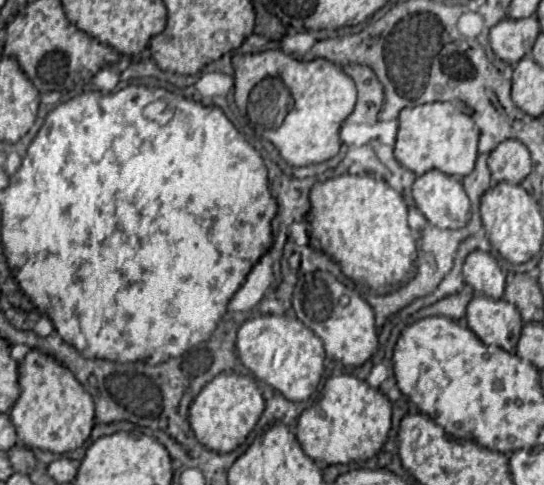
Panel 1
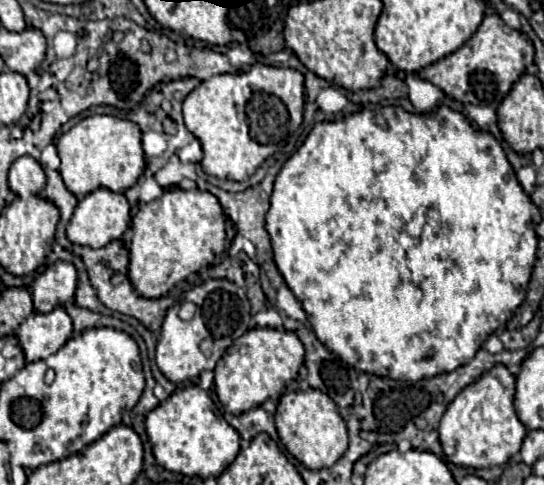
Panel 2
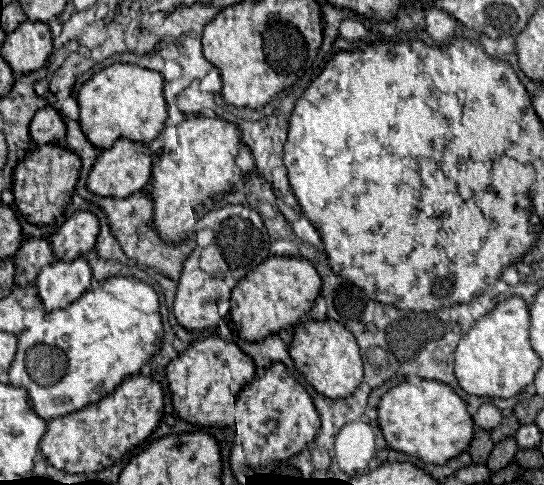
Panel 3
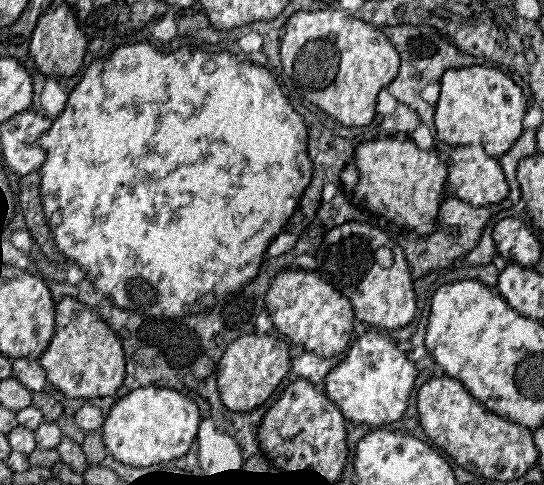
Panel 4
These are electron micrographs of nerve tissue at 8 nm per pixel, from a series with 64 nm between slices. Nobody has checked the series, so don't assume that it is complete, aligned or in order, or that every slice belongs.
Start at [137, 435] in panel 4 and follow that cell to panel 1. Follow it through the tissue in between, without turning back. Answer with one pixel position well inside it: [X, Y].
[124, 472]

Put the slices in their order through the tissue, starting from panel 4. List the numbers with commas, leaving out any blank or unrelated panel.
4, 3, 2, 1

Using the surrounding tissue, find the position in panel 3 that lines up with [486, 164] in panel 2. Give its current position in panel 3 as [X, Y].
[503, 98]

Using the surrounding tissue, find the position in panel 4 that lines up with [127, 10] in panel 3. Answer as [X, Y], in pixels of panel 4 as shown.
[482, 16]

